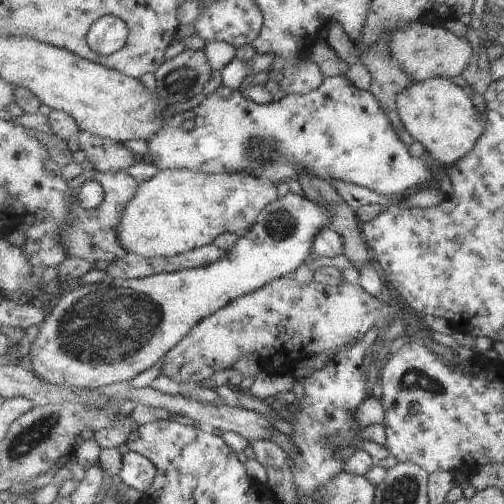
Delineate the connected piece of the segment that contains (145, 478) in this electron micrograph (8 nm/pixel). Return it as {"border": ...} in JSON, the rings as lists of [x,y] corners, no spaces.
{"border":[[[128,450],[121,459],[121,472],[118,476],[124,486],[135,488],[141,493],[146,493],[158,475],[157,467],[146,456]]]}

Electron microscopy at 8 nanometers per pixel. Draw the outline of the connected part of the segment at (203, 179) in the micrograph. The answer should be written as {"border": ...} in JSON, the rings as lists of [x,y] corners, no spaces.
{"border":[[[165,169],[155,176],[153,180],[139,184],[139,192],[135,194],[135,200],[131,200],[131,202],[127,204],[127,208],[125,208],[125,212],[123,212],[123,220],[122,223],[119,224],[119,240],[122,242],[123,248],[126,248],[129,253],[139,254],[146,257],[147,260],[149,260],[149,258],[165,258],[185,254],[207,245],[213,245],[214,240],[222,234],[237,233],[240,236],[245,234],[251,227],[255,226],[255,222],[257,222],[259,214],[263,212],[263,208],[274,203],[277,199],[276,185],[267,184],[267,180],[263,180],[261,176],[255,176],[254,172],[202,173],[189,169]]]}

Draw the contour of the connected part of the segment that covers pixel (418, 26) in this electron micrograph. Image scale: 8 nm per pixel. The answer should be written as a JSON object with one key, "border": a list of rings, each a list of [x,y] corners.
{"border":[[[412,22],[393,32],[391,36],[391,56],[399,62],[402,70],[413,82],[423,82],[430,78],[455,78],[462,76],[467,66],[476,59],[476,52],[467,38],[459,38],[450,30],[437,24]]]}

